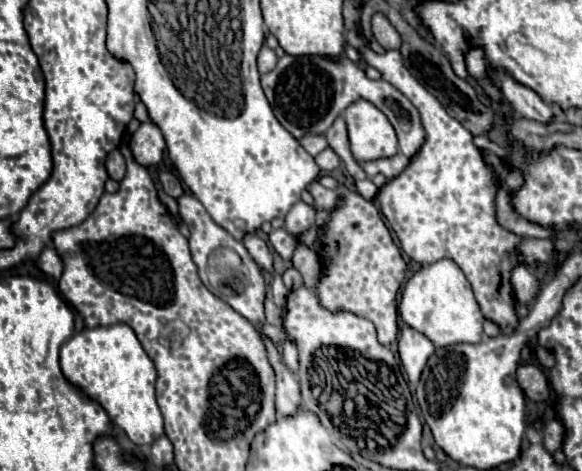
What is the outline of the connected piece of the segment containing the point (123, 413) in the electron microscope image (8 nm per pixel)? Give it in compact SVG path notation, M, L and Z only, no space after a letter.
M118 323L76 333L60 349L60 369L70 385L102 405L132 445L150 447L164 433L164 419L154 395L156 369L128 325Z

